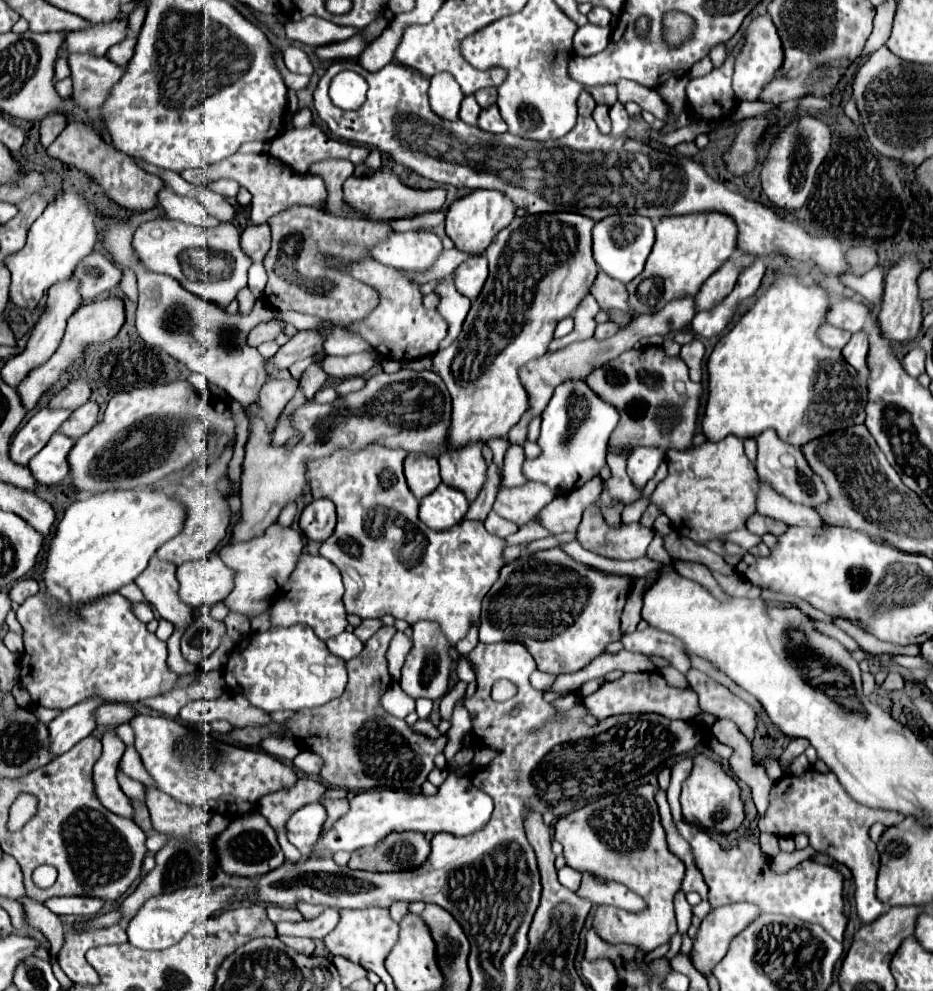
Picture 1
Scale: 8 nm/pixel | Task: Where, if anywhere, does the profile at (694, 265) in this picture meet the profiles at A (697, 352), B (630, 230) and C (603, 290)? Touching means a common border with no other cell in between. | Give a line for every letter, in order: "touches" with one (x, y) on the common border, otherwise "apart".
A: apart
B: touches (647, 256)
C: touches (626, 298)

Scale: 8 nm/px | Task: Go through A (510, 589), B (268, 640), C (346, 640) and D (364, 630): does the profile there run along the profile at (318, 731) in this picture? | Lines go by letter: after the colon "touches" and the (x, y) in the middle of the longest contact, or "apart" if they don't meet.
A: apart
B: touches (324, 703)
C: touches (356, 655)
D: touches (373, 634)

